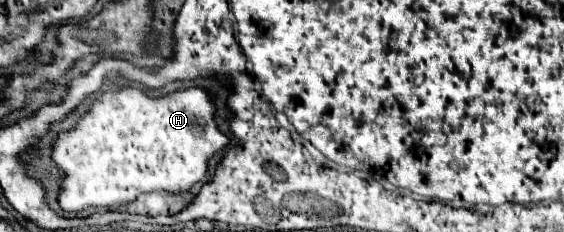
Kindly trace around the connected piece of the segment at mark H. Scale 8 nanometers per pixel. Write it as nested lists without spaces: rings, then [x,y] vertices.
[[[192,87],[186,91],[170,93],[162,99],[150,99],[138,89],[118,89],[106,91],[94,103],[92,111],[76,125],[74,131],[56,137],[52,159],[64,171],[64,185],[60,191],[60,207],[64,211],[82,211],[88,207],[114,209],[116,205],[126,205],[146,191],[188,191],[194,183],[202,181],[206,175],[206,161],[210,155],[228,145],[228,137],[220,133],[214,125],[214,103],[210,95]]]

